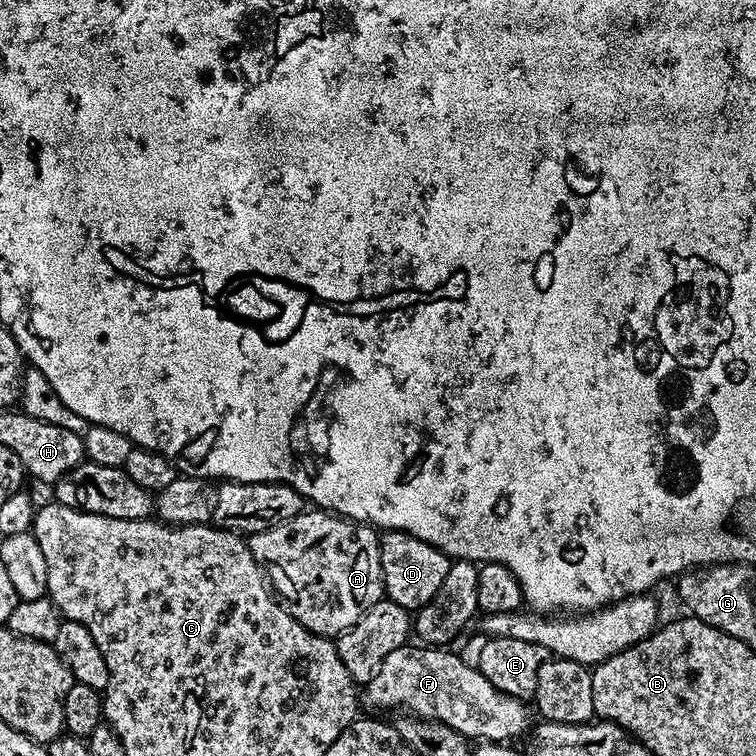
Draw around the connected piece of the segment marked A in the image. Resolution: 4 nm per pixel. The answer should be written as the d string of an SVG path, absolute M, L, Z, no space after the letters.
M305 510L270 530L251 533L247 542L252 557L260 563L275 595L288 603L287 609L292 619L319 636L339 636L354 626L367 608L374 606L384 596L380 537L373 525L337 516L327 510Z

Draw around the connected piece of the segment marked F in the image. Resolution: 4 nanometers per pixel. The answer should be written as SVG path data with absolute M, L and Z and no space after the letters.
M412 647L395 648L386 654L366 685L363 703L365 700L372 708L404 707L400 709L405 713L442 722L476 742L512 742L515 736L529 731L525 701L502 694L479 668L466 666L460 655L447 647Z

